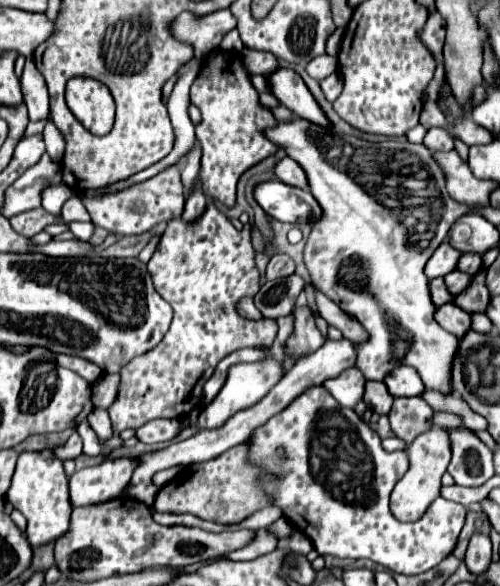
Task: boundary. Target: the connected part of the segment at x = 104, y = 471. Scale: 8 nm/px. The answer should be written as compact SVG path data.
M127 457L105 459L101 465L85 467L69 477L69 499L73 507L85 507L117 499L131 479L135 463Z

